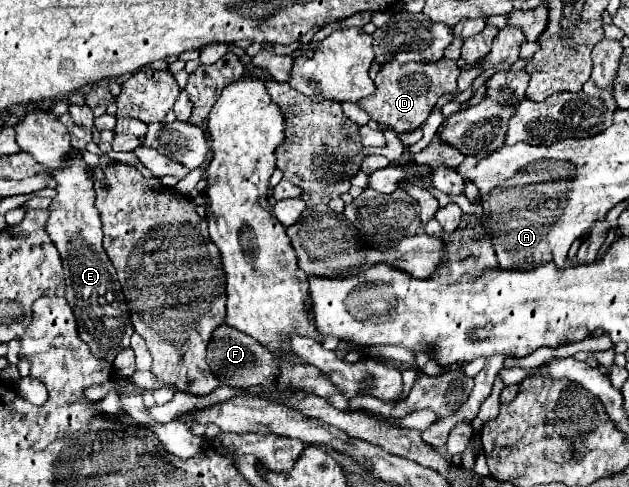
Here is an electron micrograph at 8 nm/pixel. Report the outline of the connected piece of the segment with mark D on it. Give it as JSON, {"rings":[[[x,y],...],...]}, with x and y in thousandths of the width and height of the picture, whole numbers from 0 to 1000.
{"rings":[[[703,119],[687,131],[668,131],[668,127],[652,127],[652,131],[633,131],[633,127],[614,127],[607,131],[601,156],[598,156],[598,189],[579,205],[569,209],[572,226],[585,230],[585,238],[598,251],[623,259],[630,271],[655,271],[674,255],[687,222],[693,218],[693,205],[709,193],[725,185],[725,164],[728,164],[731,140],[725,127]]]}

